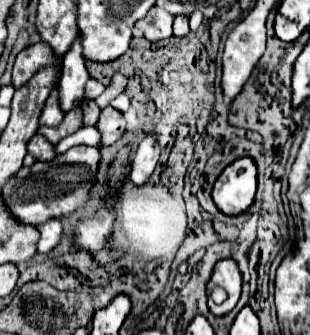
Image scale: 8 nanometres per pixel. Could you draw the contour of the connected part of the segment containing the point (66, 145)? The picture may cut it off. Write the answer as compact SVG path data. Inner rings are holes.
M86 126L80 128L78 131L62 139L56 146L55 151L57 155L65 153L69 148L76 145L87 145L98 147L101 136L95 126Z

